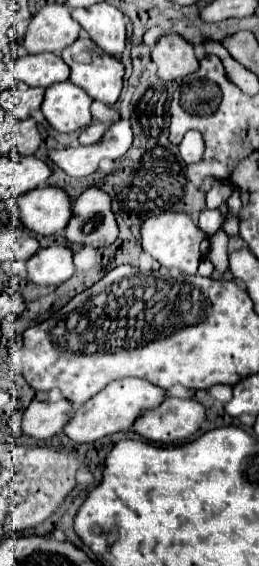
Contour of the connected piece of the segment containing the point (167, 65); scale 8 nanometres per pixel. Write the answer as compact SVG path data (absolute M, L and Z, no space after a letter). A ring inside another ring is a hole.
M164 35L156 49L152 51L152 61L158 65L158 77L164 81L174 81L174 79L182 79L188 77L192 73L196 73L198 67L198 59L192 53L192 47L182 47L188 45L186 39L182 39L180 35ZM172 45L178 47L180 45L180 57L172 55Z

